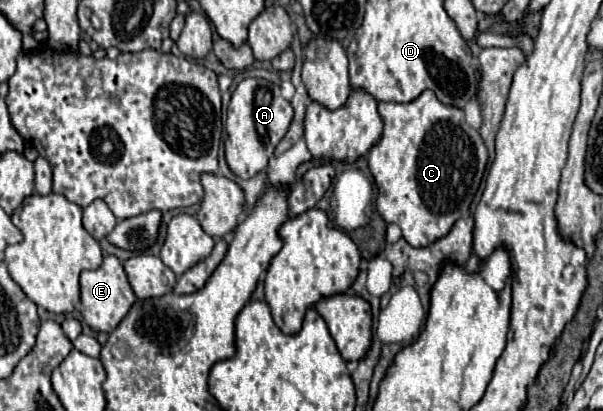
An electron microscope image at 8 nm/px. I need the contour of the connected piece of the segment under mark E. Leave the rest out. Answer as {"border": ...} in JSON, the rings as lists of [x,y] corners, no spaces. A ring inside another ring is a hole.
{"border":[[[105,256],[97,270],[85,270],[81,274],[81,316],[95,332],[113,332],[117,324],[125,318],[125,312],[133,306],[135,292],[127,280],[123,264],[115,256]]]}

